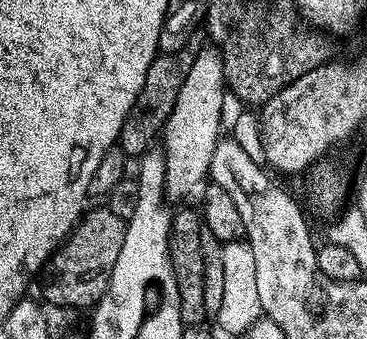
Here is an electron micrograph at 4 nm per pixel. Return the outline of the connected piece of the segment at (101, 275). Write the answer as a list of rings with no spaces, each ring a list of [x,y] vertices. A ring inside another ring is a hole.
[[[106,207],[88,208],[75,224],[66,241],[51,254],[46,266],[47,278],[43,281],[42,300],[48,306],[64,305],[67,309],[87,309],[104,300],[107,284],[113,275],[121,243],[125,239],[126,224]]]

